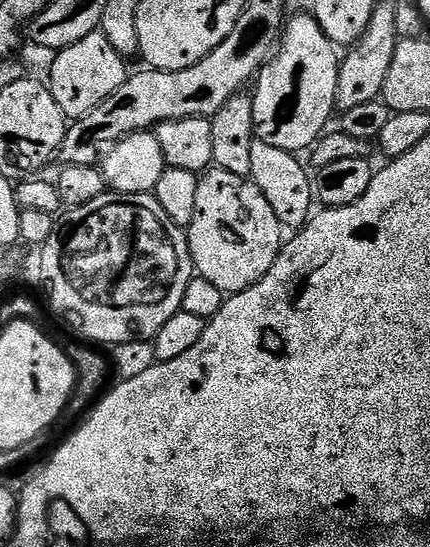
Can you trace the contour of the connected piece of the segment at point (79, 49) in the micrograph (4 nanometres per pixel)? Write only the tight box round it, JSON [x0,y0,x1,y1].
[48,30,128,121]

